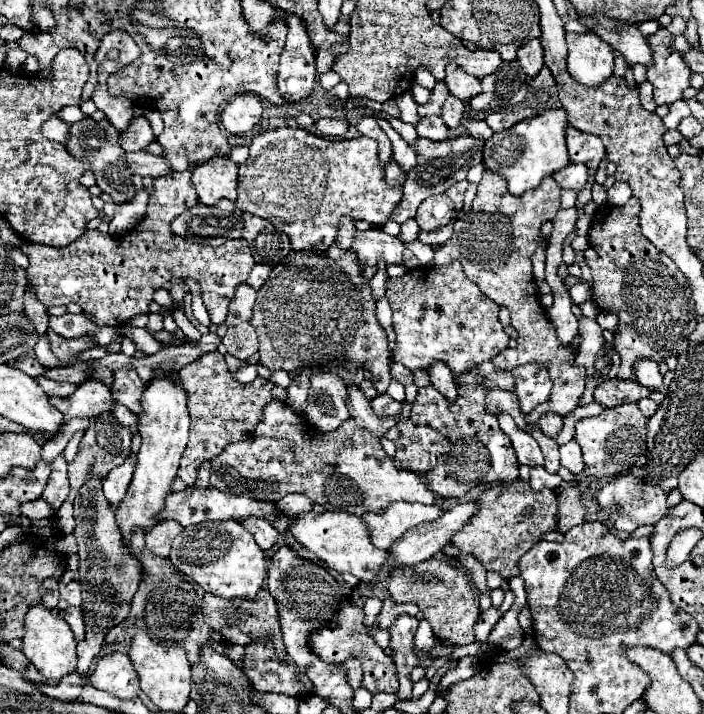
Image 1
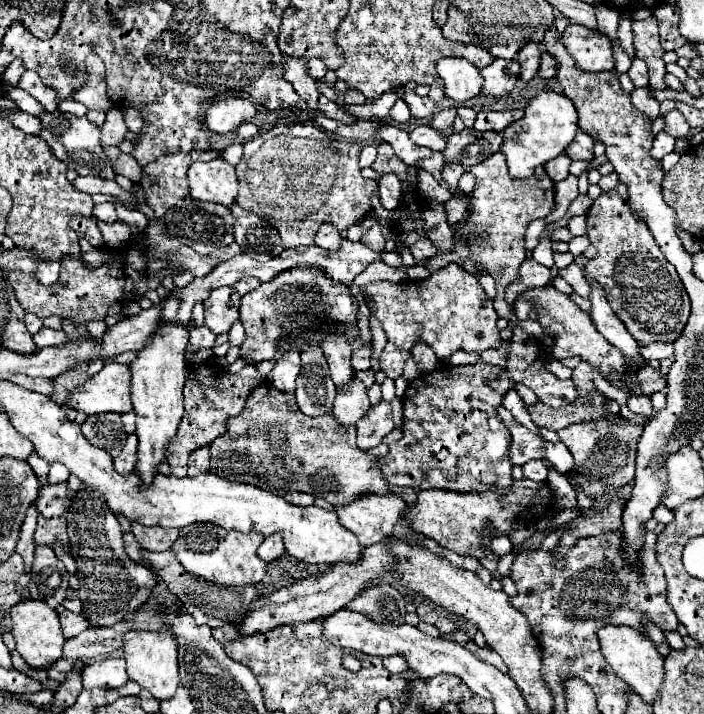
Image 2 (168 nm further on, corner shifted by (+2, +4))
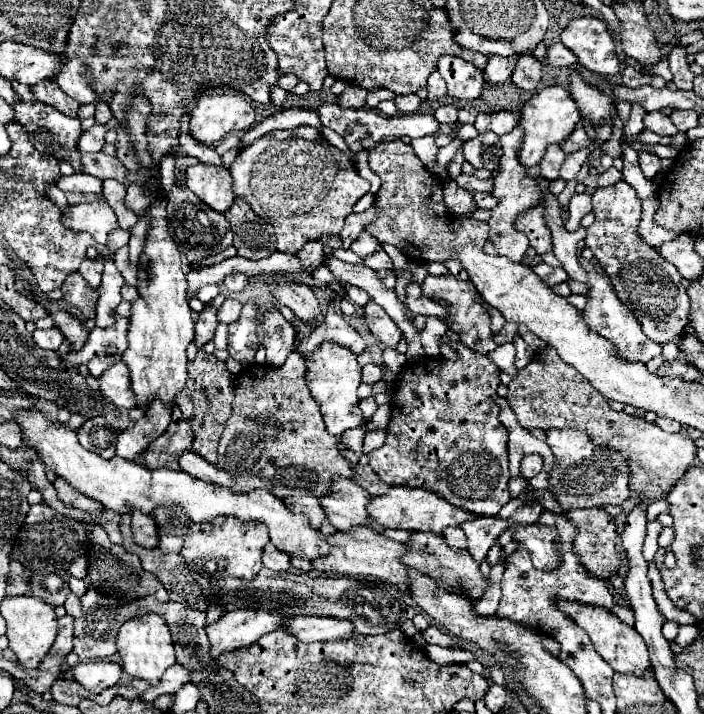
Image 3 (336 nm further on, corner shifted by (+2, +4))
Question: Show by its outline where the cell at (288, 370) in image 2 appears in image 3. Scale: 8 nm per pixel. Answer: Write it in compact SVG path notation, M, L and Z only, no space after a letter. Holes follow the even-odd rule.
M271 309L263 315L261 331L263 345L267 351L267 365L279 367L295 349L295 329L277 309Z

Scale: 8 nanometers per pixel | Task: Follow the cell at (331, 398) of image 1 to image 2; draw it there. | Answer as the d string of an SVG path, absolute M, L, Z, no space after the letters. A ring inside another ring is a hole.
M309 347L301 353L301 370L297 377L297 405L307 417L321 417L333 411L337 387L331 381L327 359L321 347ZM301 383L305 389L301 391Z

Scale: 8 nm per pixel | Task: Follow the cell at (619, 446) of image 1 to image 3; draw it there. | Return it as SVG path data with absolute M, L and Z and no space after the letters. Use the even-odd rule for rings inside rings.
M545 429L547 445L553 451L557 463L549 471L549 491L555 495L565 511L585 509L585 507L607 507L623 505L629 497L629 467L621 455L605 451L591 443L583 431L573 429Z

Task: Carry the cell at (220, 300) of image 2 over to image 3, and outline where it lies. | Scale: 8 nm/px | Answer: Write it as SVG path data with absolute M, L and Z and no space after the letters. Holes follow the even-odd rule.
M205 307L199 313L199 319L195 323L195 341L193 341L199 349L213 339L213 333L215 333L217 323L219 323L219 319L217 319L217 311L215 309Z

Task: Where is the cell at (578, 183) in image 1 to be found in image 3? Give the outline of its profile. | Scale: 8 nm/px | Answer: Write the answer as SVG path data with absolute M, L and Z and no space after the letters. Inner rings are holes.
M549 145L543 161L539 163L539 167L541 167L541 177L543 177L543 179L549 179L549 181L557 179L557 177L559 177L559 169L561 169L561 165L563 165L563 159L565 159L565 153L563 153L561 145Z

